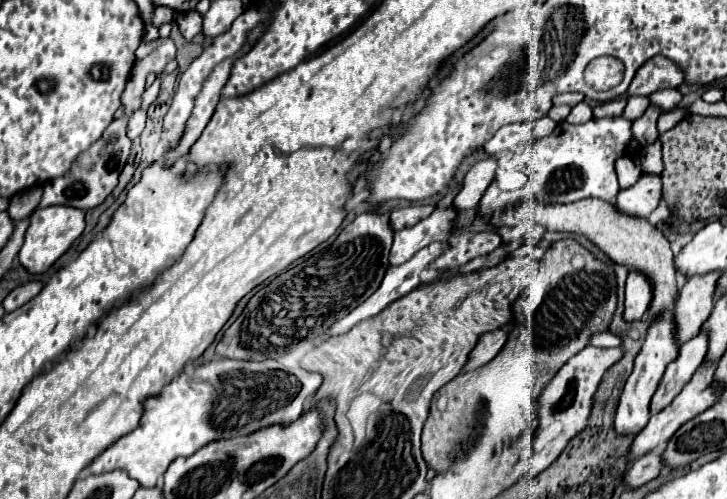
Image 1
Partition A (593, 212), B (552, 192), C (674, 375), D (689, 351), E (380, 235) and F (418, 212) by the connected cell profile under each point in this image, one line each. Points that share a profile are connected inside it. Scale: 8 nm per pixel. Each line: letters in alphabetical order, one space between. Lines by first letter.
A
B
C D
E
F

